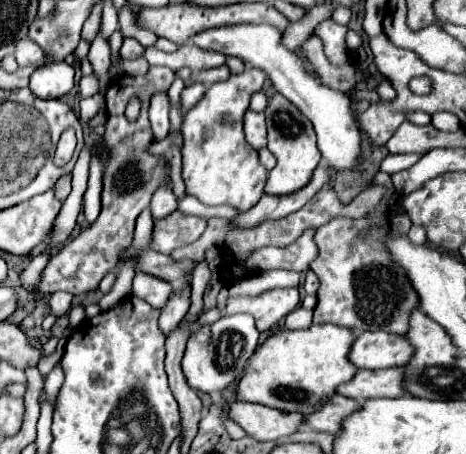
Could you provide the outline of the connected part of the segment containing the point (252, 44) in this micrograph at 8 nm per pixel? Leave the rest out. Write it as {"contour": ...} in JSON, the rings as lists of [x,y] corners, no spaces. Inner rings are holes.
{"contour":[[[238,24],[238,26],[204,30],[192,36],[192,42],[204,50],[214,50],[224,56],[242,58],[250,68],[264,70],[274,88],[282,96],[286,96],[314,124],[318,136],[318,148],[322,152],[322,158],[328,160],[328,168],[344,172],[356,166],[356,162],[362,156],[362,134],[354,122],[348,96],[344,92],[320,84],[314,74],[304,70],[306,68],[304,60],[296,52],[290,52],[282,46],[280,38],[282,32],[272,24]]]}

